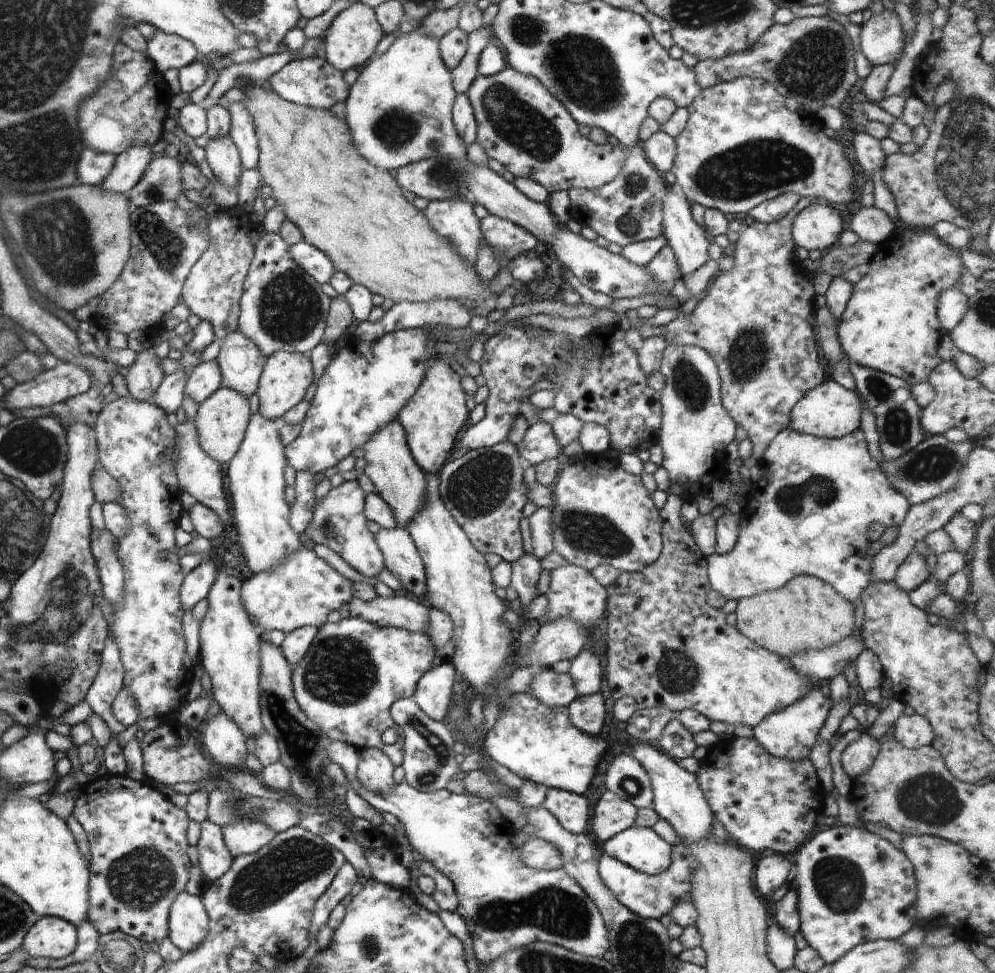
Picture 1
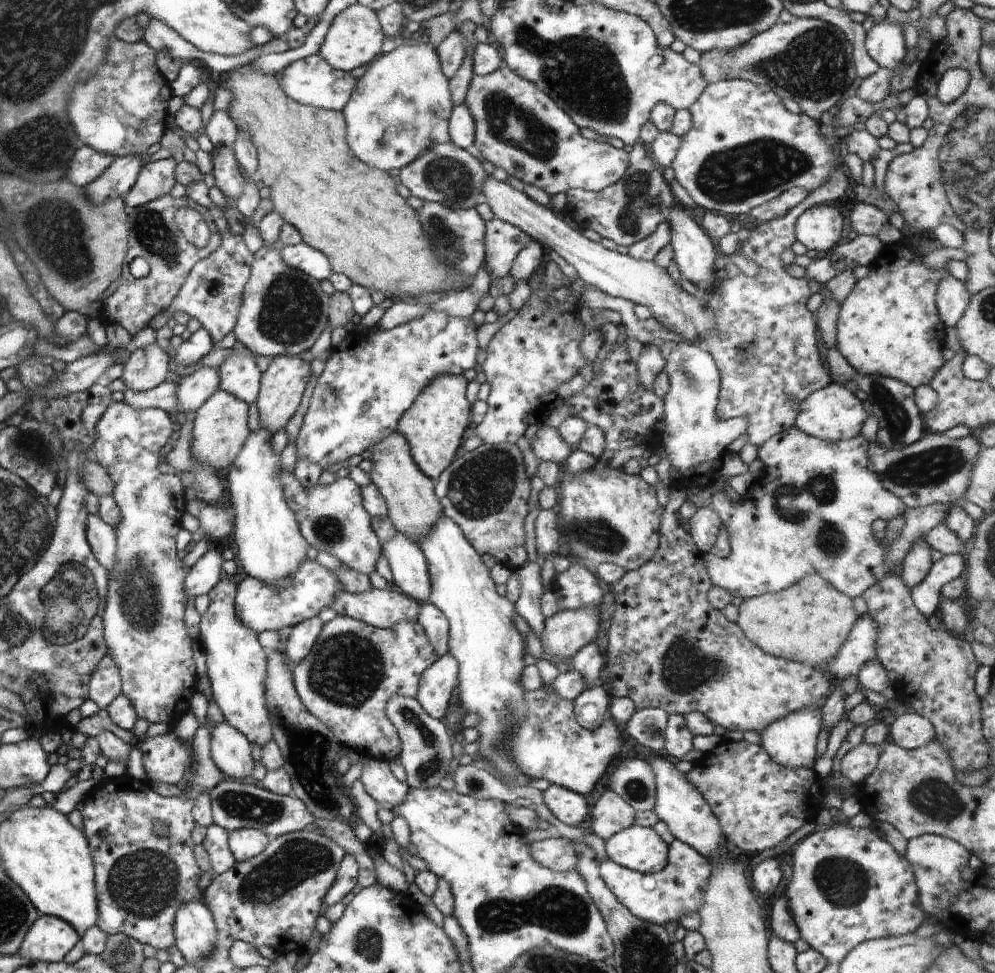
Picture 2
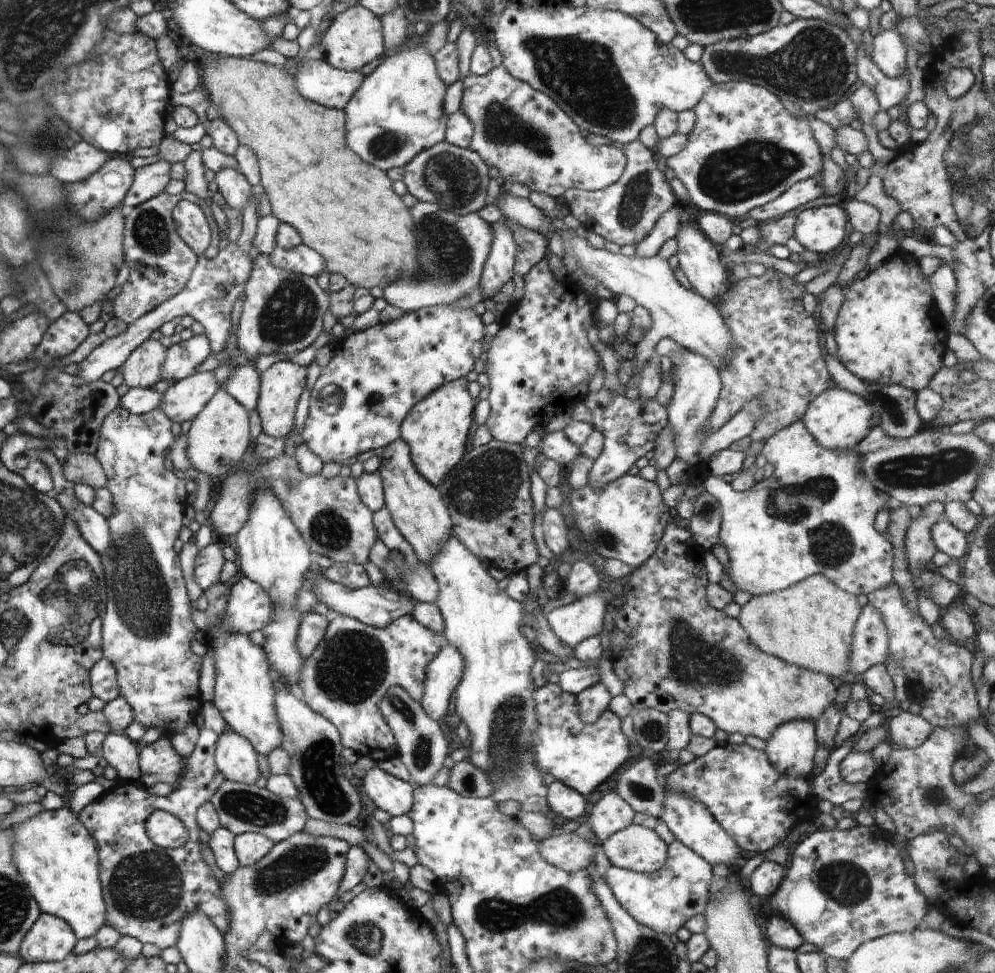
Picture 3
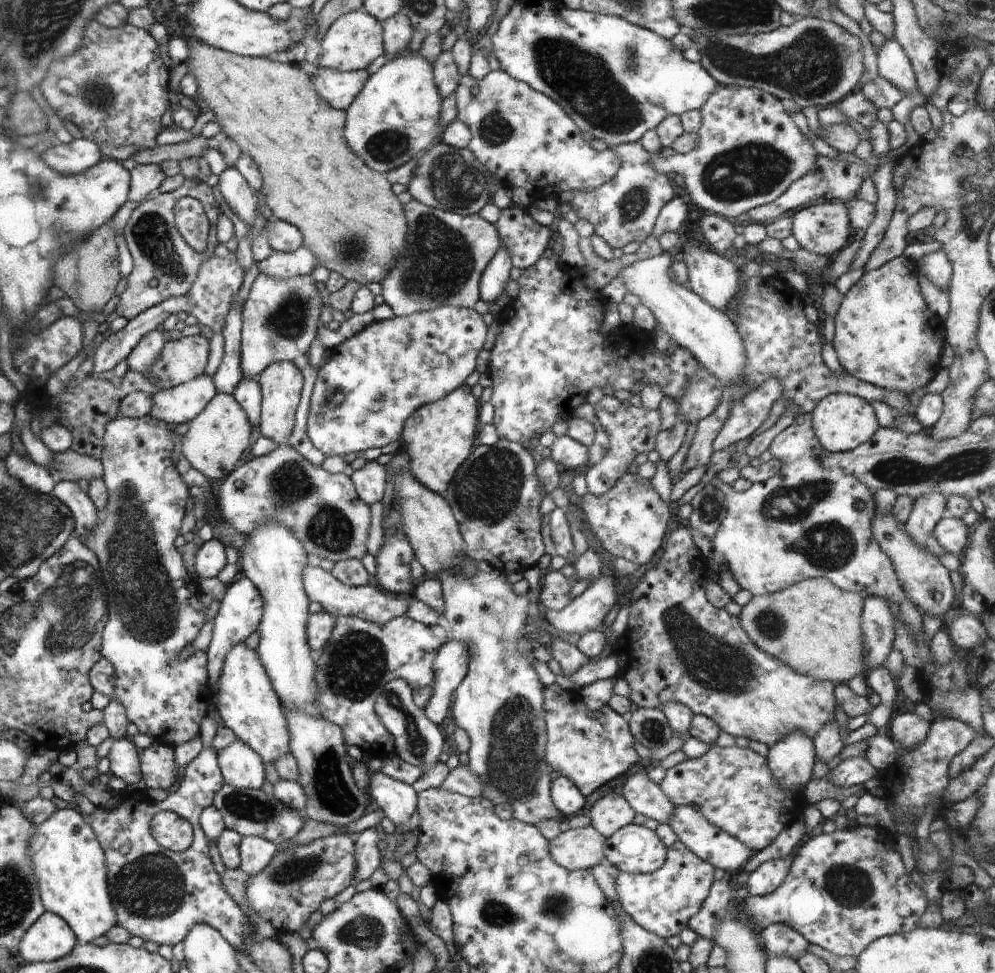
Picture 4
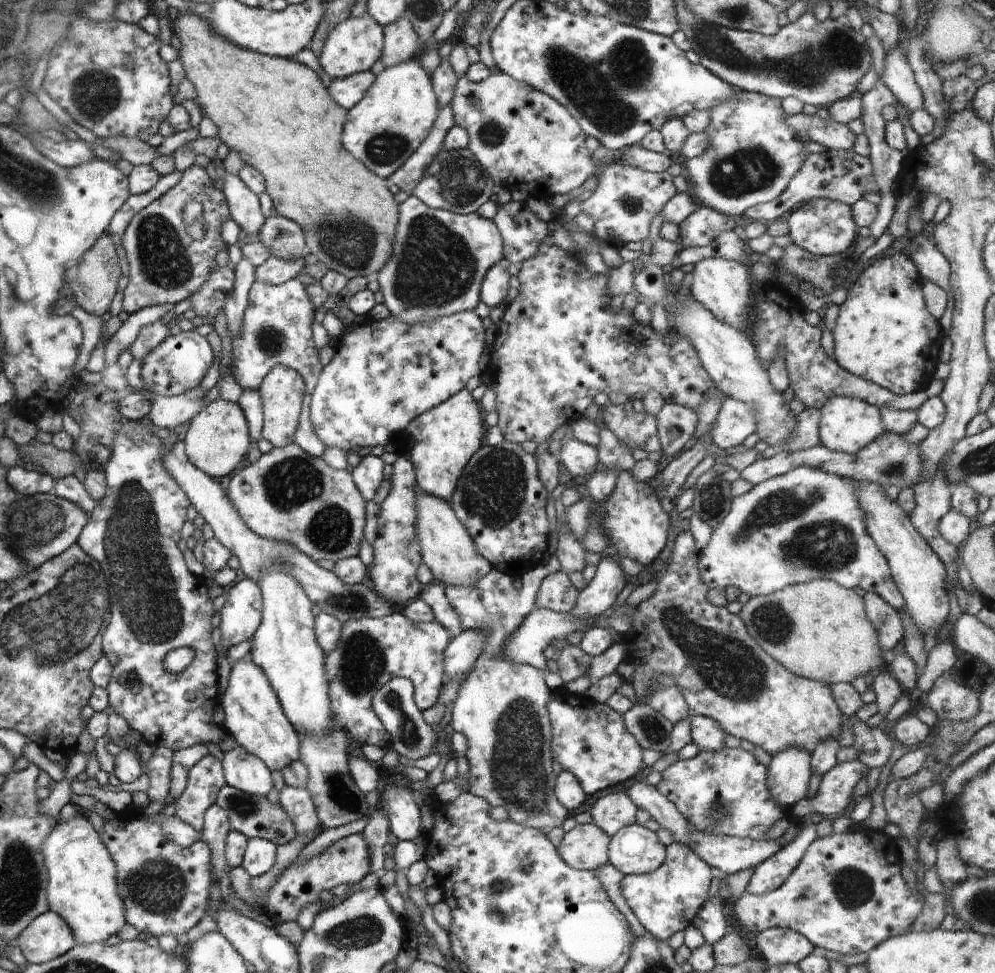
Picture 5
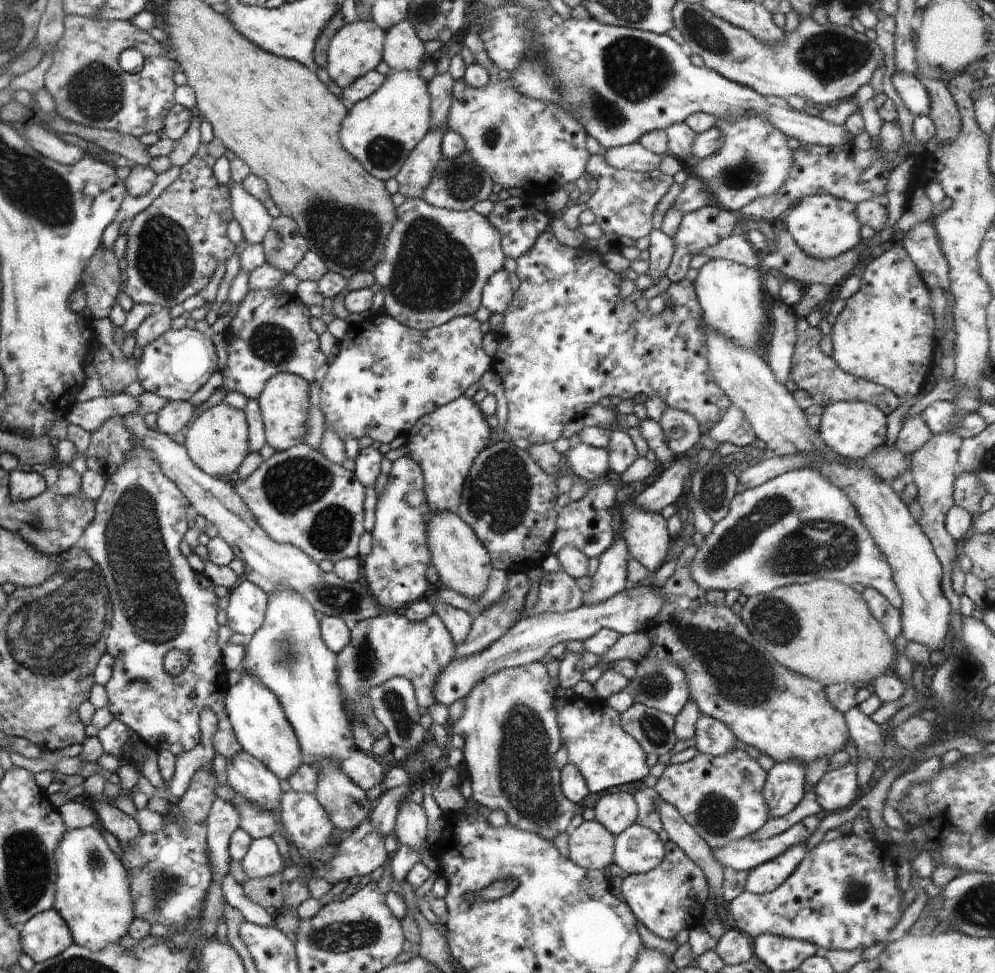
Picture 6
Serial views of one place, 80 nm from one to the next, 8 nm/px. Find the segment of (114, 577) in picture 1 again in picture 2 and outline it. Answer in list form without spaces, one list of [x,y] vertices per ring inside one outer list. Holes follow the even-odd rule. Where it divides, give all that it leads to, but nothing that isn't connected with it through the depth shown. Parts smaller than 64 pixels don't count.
[[[100,515],[87,516],[87,539],[94,551],[96,558],[112,570],[115,563],[117,542],[115,532]]]

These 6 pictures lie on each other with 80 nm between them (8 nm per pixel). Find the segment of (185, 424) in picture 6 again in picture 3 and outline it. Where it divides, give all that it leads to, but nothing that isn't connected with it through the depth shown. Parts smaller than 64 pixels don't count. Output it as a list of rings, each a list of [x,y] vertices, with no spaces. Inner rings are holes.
[[[212,371],[194,373],[163,392],[160,409],[178,427],[193,418],[219,389]]]

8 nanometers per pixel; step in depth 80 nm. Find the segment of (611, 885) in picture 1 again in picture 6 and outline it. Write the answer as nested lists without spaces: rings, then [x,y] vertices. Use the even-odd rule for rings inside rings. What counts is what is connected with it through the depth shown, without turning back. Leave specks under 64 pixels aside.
[[[668,841],[665,850],[664,859],[656,869],[626,876],[620,893],[640,924],[659,938],[671,940],[681,930],[700,926],[710,893],[704,872],[676,844]]]

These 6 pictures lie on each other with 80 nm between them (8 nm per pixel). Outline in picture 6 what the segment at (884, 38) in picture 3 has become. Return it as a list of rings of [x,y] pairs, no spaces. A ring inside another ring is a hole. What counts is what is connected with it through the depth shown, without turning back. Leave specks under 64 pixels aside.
[[[896,68],[892,78],[894,88],[906,108],[916,116],[930,115],[930,94],[922,86],[922,82],[912,74],[900,72]]]

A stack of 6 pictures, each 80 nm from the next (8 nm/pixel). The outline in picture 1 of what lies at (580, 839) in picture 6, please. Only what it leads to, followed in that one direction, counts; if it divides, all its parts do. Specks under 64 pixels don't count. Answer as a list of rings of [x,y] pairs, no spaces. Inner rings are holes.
[[[533,837],[520,848],[520,858],[526,866],[538,870],[562,869],[565,863],[561,852],[544,839]]]

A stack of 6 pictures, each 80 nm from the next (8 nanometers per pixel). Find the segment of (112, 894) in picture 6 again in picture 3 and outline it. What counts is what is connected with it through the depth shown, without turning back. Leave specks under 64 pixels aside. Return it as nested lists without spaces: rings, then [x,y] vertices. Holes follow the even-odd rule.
[[[68,804],[56,810],[45,810],[22,824],[14,824],[15,861],[31,887],[42,913],[56,915],[69,923],[78,940],[95,936],[106,925],[107,908],[99,875],[96,841],[74,816]]]

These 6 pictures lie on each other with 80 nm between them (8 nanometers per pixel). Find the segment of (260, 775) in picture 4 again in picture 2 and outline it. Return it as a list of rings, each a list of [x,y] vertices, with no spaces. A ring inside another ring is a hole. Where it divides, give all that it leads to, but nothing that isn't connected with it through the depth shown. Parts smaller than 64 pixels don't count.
[[[226,721],[215,726],[211,740],[211,754],[216,766],[238,781],[250,781],[254,770],[251,742]]]

